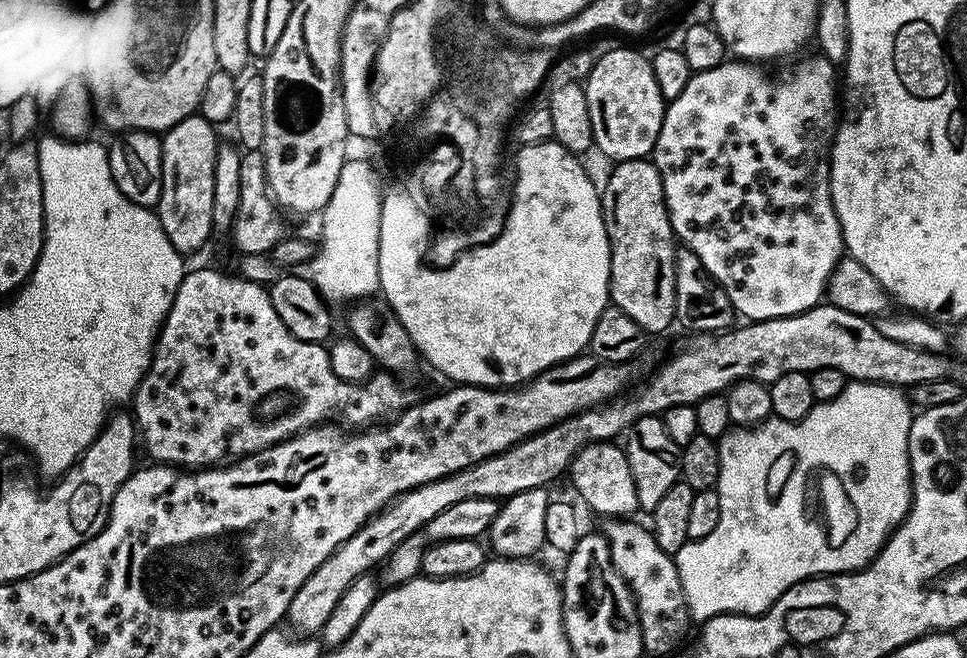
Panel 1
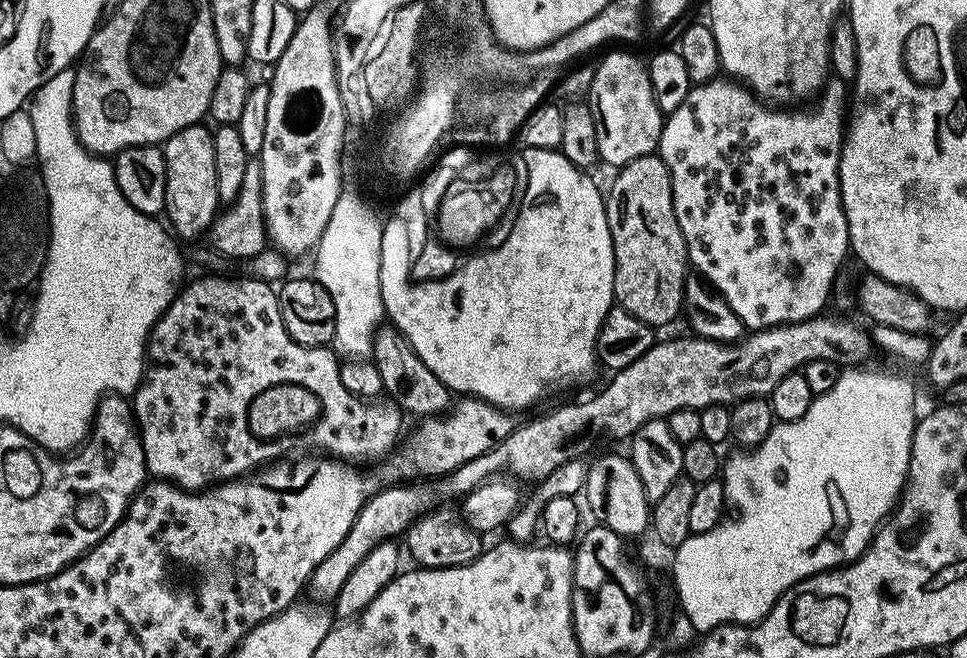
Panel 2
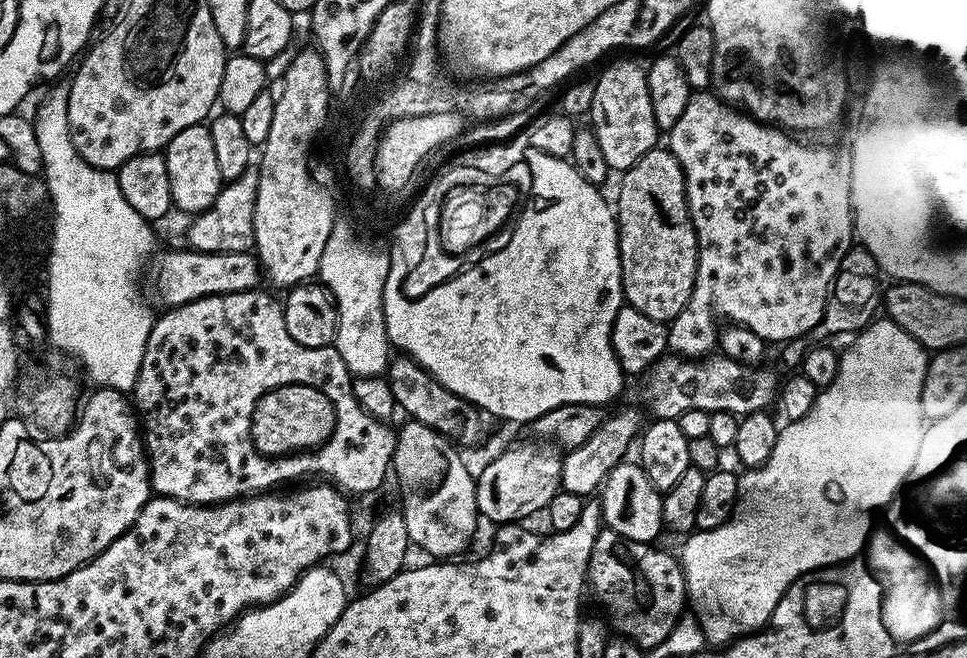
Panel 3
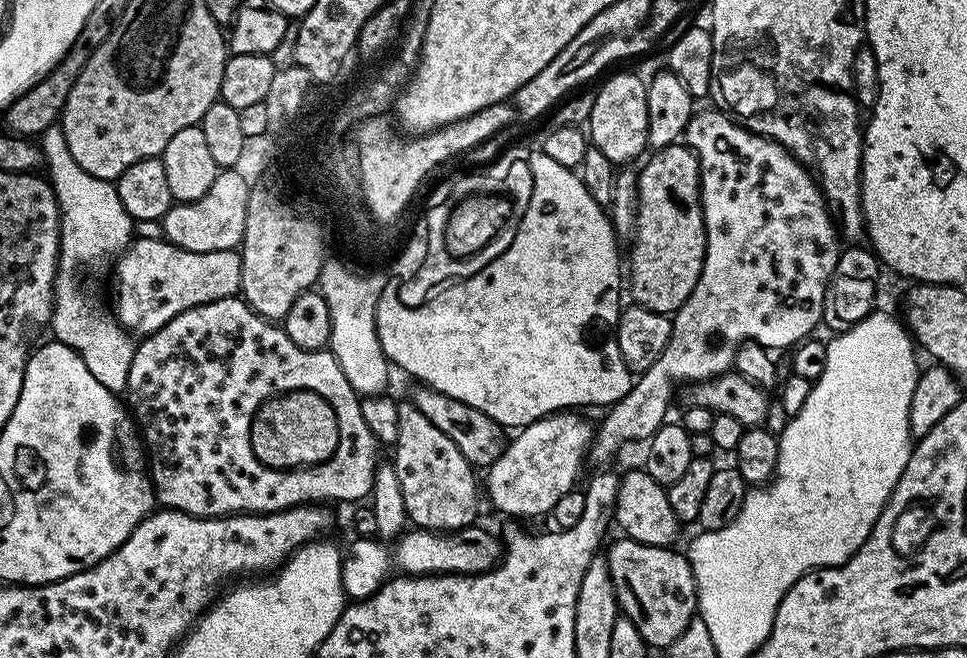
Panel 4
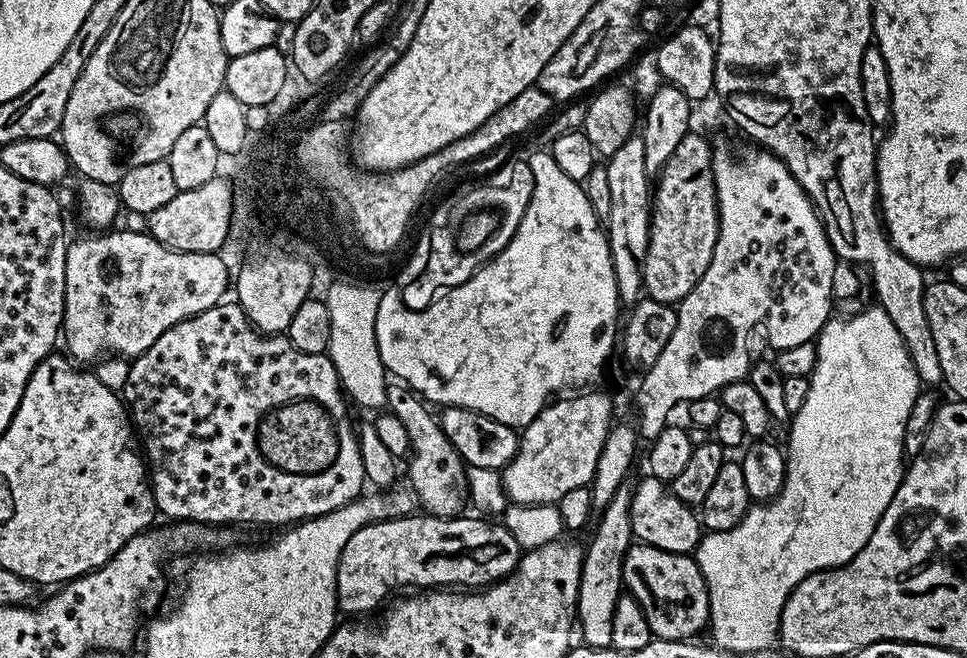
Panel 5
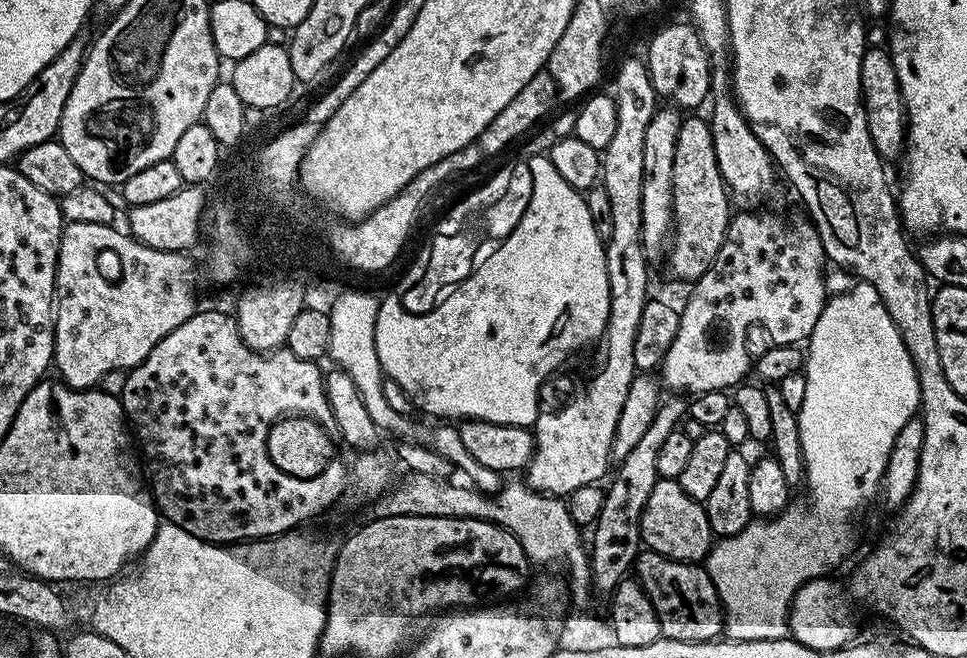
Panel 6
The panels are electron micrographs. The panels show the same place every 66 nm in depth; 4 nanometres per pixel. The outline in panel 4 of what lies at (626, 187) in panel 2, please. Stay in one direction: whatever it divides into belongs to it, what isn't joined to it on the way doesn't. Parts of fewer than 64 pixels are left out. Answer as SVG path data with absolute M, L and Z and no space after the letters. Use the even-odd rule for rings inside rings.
M677 142L666 146L665 148L657 148L651 153L652 157L644 164L644 169L639 169L636 178L636 226L630 237L632 244L632 261L627 261L626 276L632 279L632 297L631 299L637 304L641 304L646 310L654 310L665 314L674 314L686 302L686 298L690 298L690 294L694 290L694 286L698 282L698 278L702 274L702 266L704 265L704 251L708 243L706 242L706 230L704 229L704 215L700 209L700 167L698 166L698 158L695 152L683 142Z

